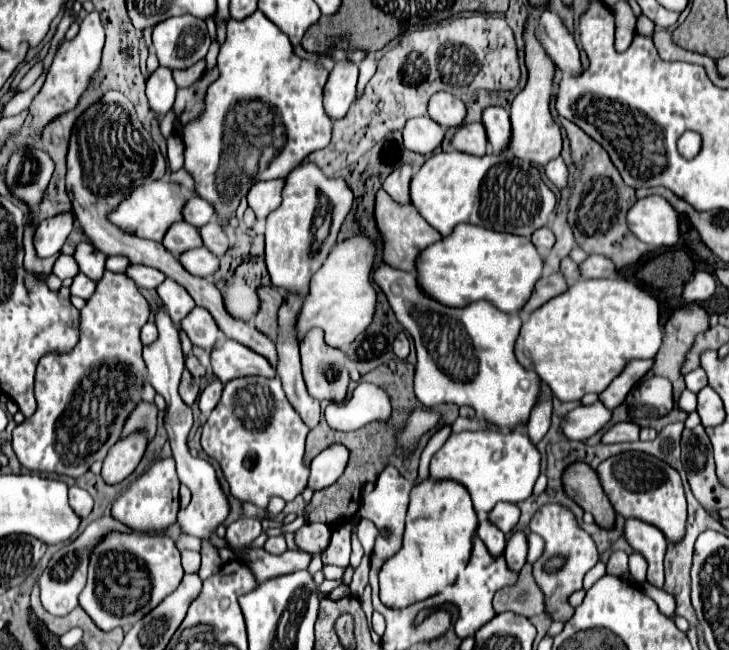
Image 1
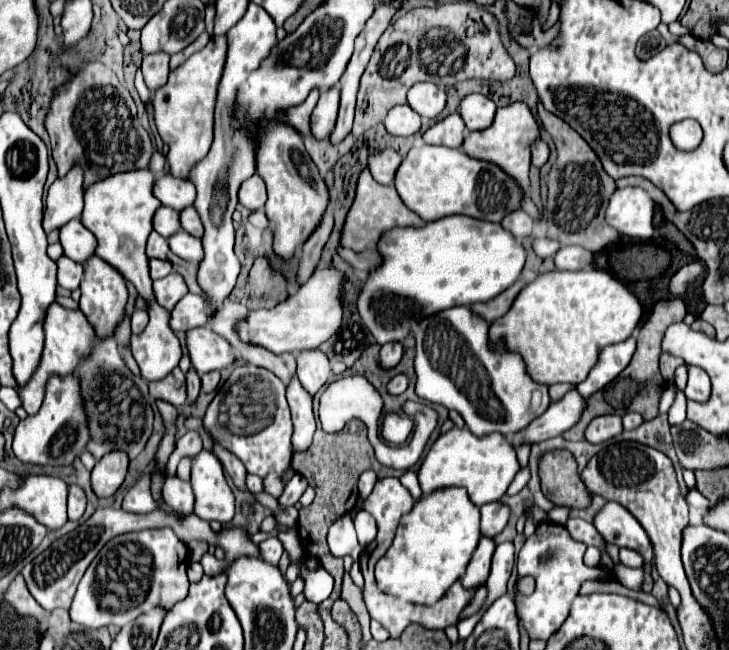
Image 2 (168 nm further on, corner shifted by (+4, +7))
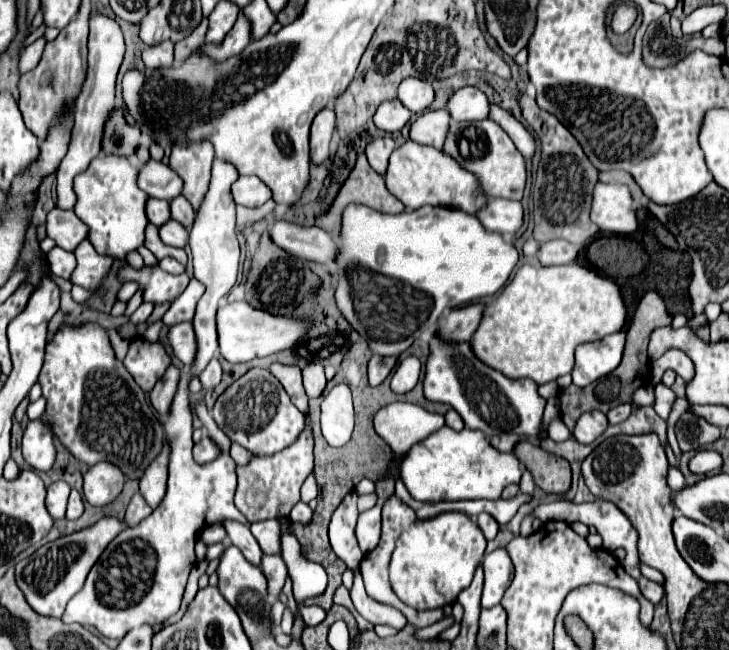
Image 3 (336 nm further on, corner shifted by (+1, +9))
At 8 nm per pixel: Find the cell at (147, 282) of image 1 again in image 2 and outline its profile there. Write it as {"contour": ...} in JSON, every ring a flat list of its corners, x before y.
{"contour":[[149,259,149,269,151,269,151,279,161,279,171,273,169,261,161,261,161,259]]}

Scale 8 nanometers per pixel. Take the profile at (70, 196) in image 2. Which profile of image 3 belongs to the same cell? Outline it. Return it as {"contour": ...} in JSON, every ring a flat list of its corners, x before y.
{"contour":[[94,13,90,17,90,33,88,33,88,71,86,79,82,83,82,91,76,99,76,119,72,129,72,141,66,157,60,163,60,169,56,173,58,179,58,207,60,209,72,209,74,203,74,191,72,191,72,179,88,169,88,163,100,153,102,149,102,135,104,125,108,121,108,115,114,107,114,83,116,73,124,57,124,39,120,25,108,17,106,13]]}

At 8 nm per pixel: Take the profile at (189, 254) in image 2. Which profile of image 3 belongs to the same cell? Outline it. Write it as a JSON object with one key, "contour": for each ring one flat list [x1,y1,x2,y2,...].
{"contour":[[168,219,168,223,158,229,158,235,166,245,172,247,184,247,188,243,188,231,174,219]]}

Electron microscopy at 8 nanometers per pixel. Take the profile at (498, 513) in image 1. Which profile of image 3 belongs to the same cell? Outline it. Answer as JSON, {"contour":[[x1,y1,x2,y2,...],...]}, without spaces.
{"contour":[[478,515,478,517,476,517,476,525,480,527,480,531,484,533,484,537,486,537,488,541,494,539,496,533,498,533,498,523,496,523,496,519,492,519,490,515]]}

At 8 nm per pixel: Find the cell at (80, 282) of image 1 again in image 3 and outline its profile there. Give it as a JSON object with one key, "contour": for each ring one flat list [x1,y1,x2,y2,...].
{"contour":[[54,247,54,249,50,249,50,251,46,253,46,257,48,257,50,271,52,271,54,275,64,277,64,279,68,279,68,277,70,277,72,267,76,265,76,263,74,263,74,261,76,261,74,253,68,253,68,251,60,249,60,247]]}

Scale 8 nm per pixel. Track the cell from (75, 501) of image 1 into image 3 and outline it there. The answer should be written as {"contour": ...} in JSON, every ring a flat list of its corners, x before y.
{"contour":[[72,489,70,493,70,499,68,499,68,509,66,509,66,519,78,519,84,511,84,503,82,503,82,497,76,489]]}

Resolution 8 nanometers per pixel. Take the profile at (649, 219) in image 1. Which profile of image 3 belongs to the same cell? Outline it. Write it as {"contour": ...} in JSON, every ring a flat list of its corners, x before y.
{"contour":[[596,183,592,193,590,219,600,231,632,233,638,229,636,211,628,187,622,183]]}

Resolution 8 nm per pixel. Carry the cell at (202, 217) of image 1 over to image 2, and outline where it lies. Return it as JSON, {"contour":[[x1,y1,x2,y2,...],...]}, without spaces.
{"contour":[[163,175,161,179,157,179,153,193,165,207,173,207,175,211,191,207,197,197,195,185,191,181,177,179,173,175]]}

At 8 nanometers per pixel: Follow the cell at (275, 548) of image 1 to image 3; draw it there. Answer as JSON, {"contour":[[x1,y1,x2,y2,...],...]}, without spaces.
{"contour":[[264,555,260,569,264,571,264,577,268,581,268,593,278,595,284,587,286,577,288,577,288,571,286,571,282,557,280,555]]}

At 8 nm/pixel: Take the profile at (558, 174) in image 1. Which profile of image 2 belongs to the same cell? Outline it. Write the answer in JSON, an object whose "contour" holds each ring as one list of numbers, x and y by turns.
{"contour":[[537,141,533,145,533,165,535,167,543,167,547,163,547,159,549,159,549,147,547,147,547,143,545,141]]}

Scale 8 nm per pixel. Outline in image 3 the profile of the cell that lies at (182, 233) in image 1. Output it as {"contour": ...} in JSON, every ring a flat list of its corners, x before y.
{"contour":[[148,197,148,201,146,201,146,215,148,215,150,223,160,227,160,223,166,223,170,219,170,215,168,215,168,201]]}

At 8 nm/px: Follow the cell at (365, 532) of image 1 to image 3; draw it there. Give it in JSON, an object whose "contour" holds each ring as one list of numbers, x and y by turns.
{"contour":[[380,505,358,515,356,539,362,553,370,553,380,541]]}

